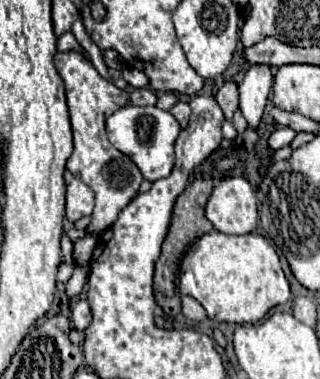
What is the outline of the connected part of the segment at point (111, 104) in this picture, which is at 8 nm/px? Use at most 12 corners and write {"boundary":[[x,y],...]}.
{"boundary":[[80,51],[56,53],[74,153],[66,169],[96,193],[98,235],[136,197],[142,173],[112,147],[108,115],[128,93]]}

